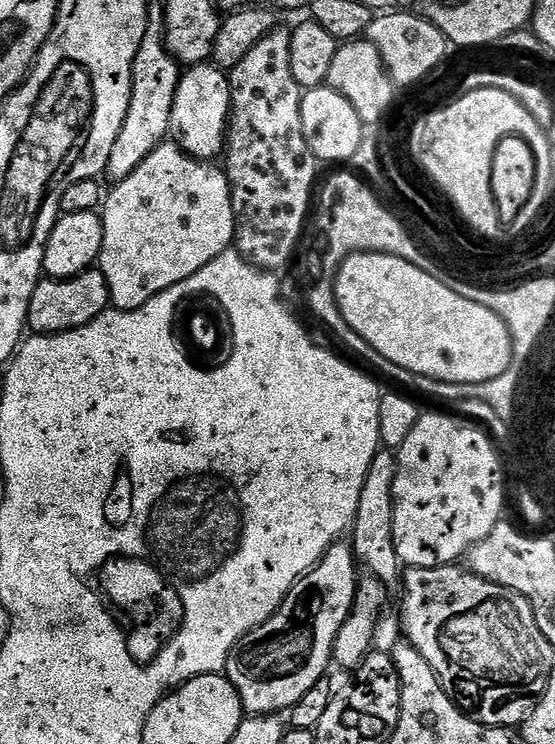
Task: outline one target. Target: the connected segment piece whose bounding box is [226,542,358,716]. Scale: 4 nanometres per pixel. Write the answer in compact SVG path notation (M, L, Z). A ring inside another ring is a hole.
M337 542L328 547L328 553L306 573L286 594L278 610L269 620L246 633L228 655L226 675L236 687L245 713L250 716L271 716L290 710L318 681L325 679L328 664L333 663L332 646L338 630L344 624L352 603L356 601L358 561L348 542Z

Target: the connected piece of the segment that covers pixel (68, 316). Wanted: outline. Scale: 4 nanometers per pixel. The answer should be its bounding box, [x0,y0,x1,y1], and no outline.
[28,270,112,336]

